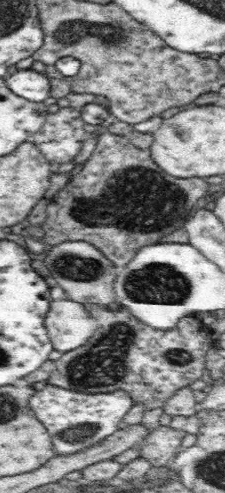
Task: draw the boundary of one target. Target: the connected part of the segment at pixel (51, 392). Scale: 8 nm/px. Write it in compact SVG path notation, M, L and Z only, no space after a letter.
M47 382L44 389L34 391L29 401L32 412L50 433L54 456L69 456L99 444L122 428L123 417L134 405L128 391L116 389L110 393L84 393L55 387Z

